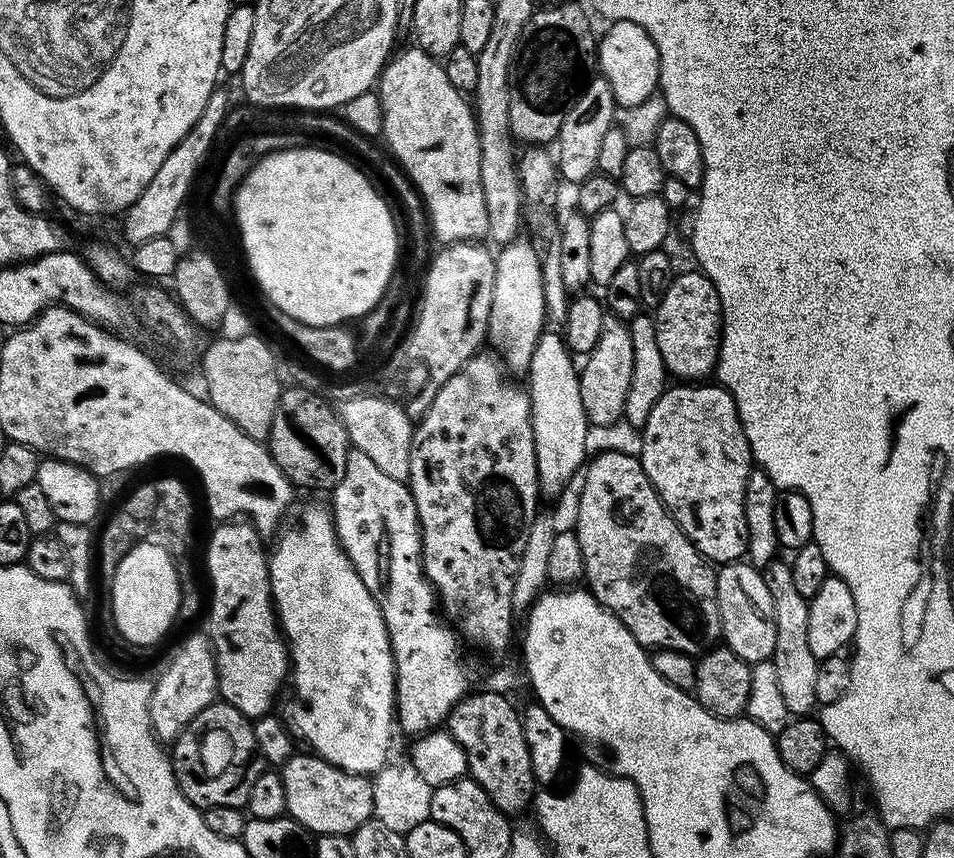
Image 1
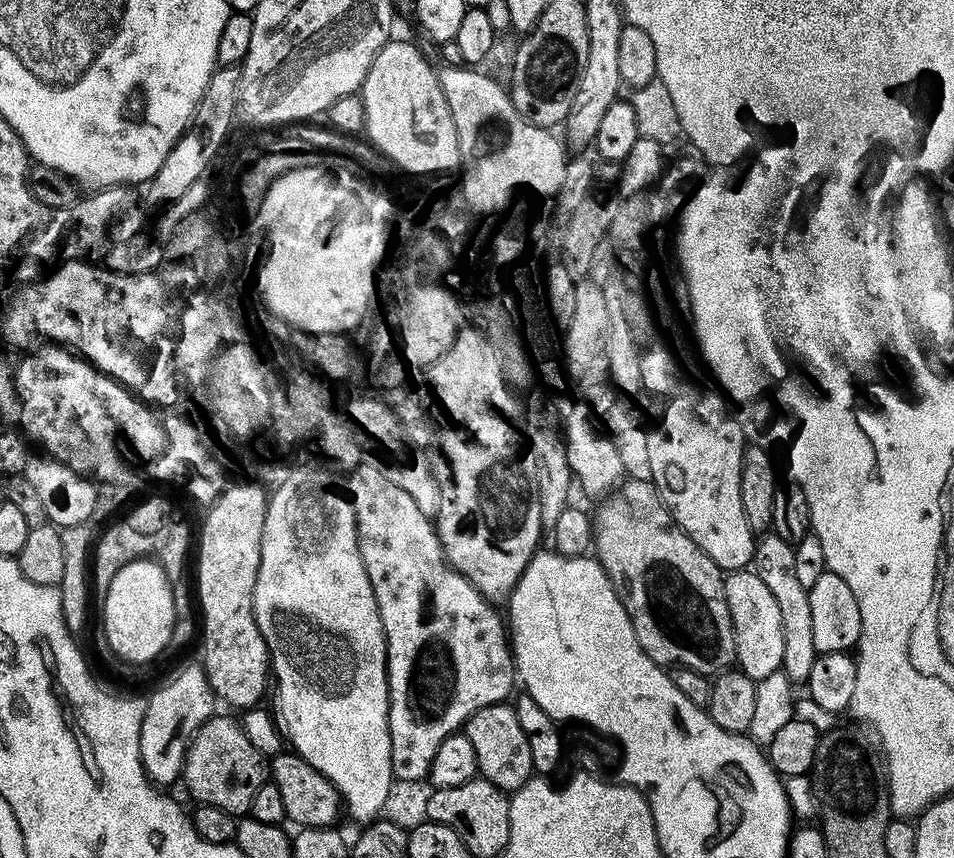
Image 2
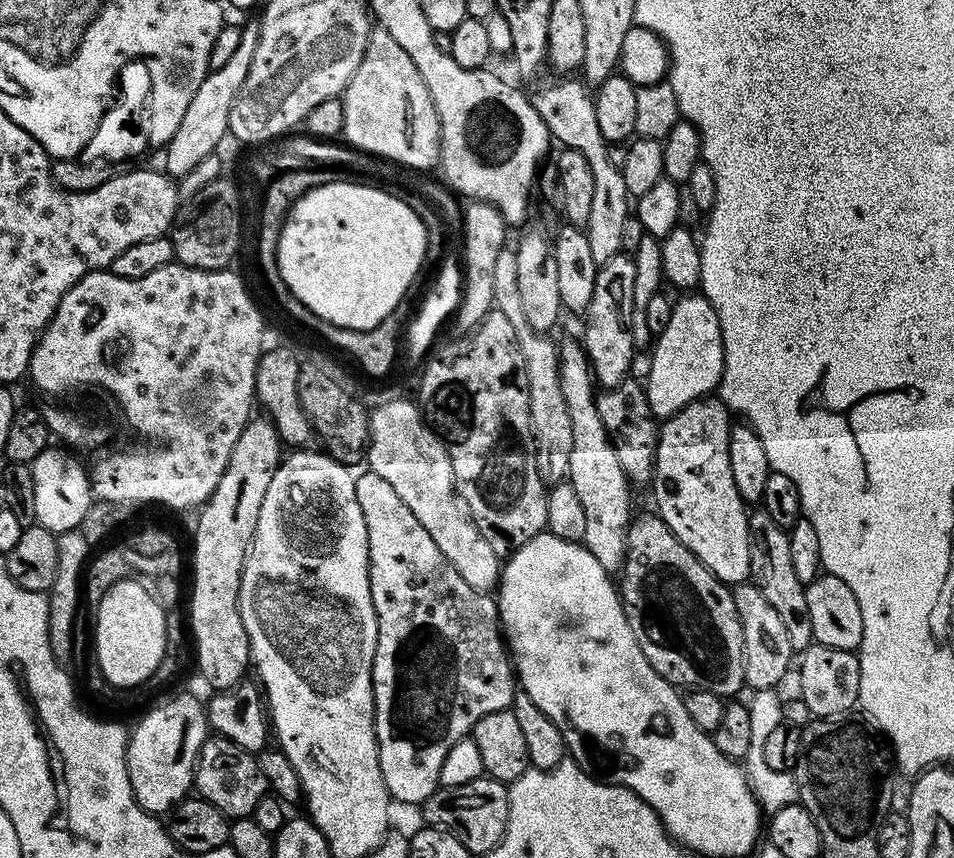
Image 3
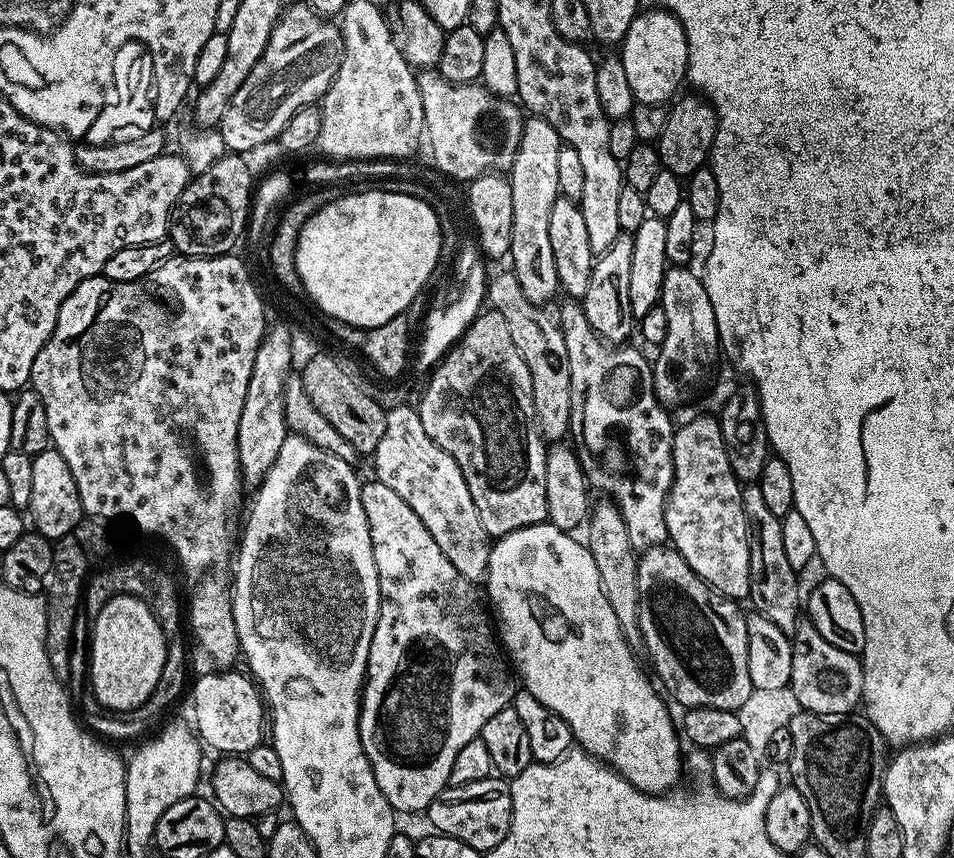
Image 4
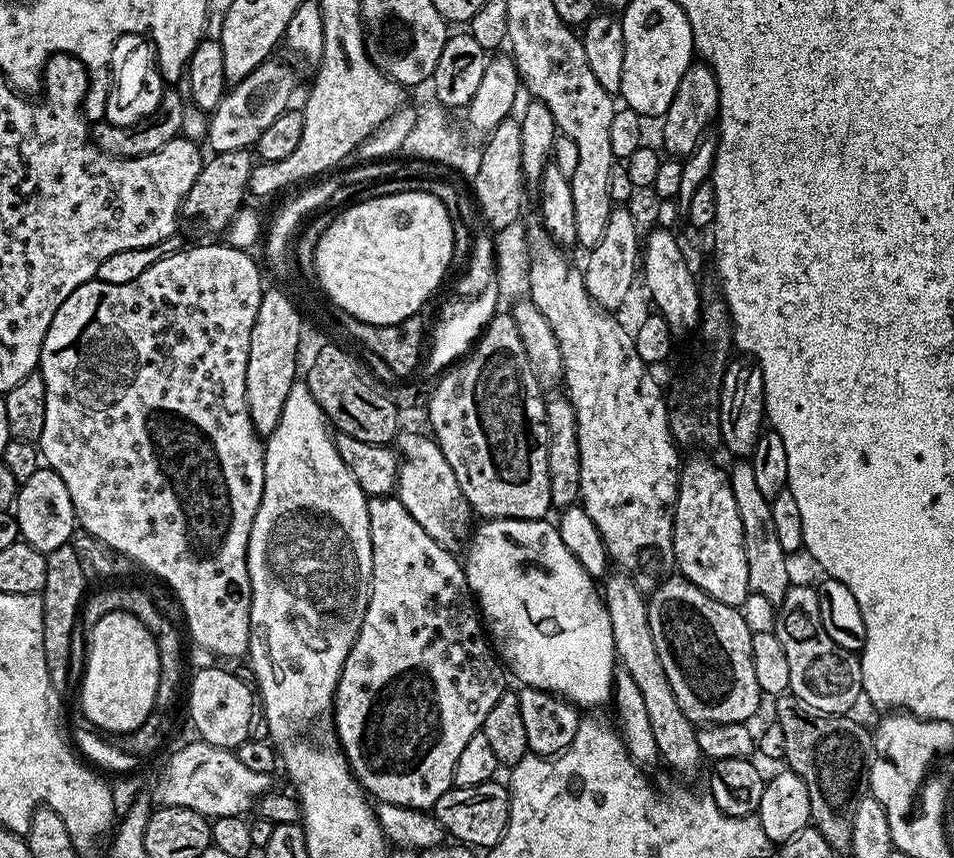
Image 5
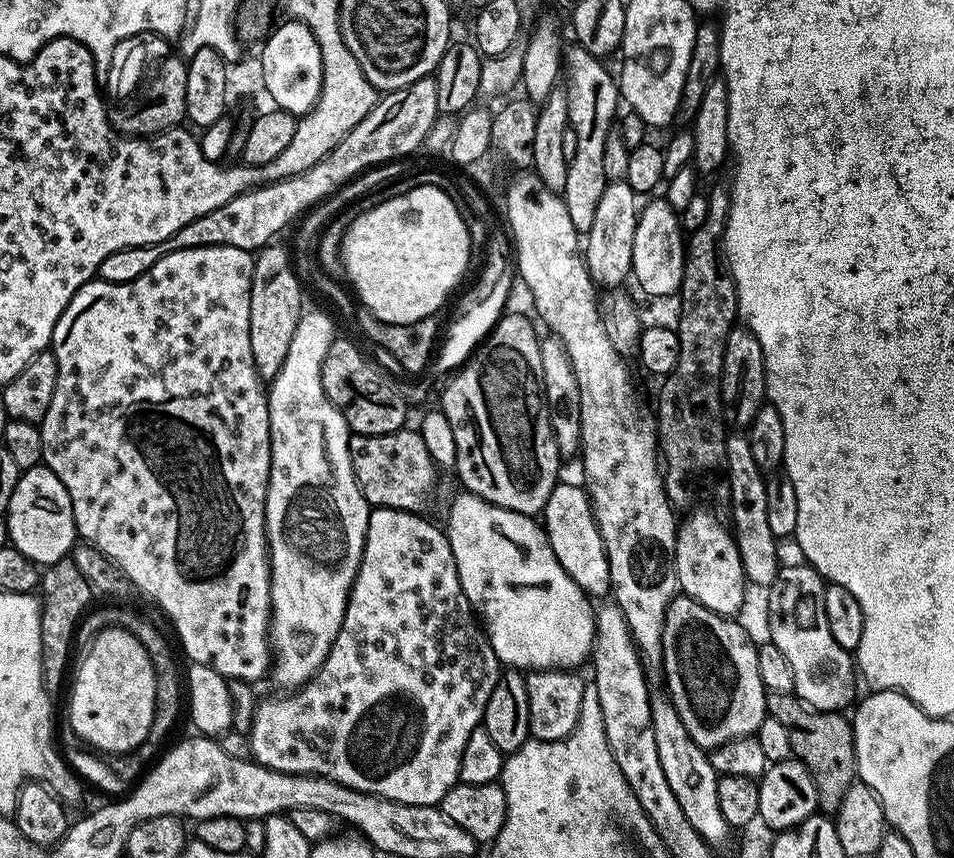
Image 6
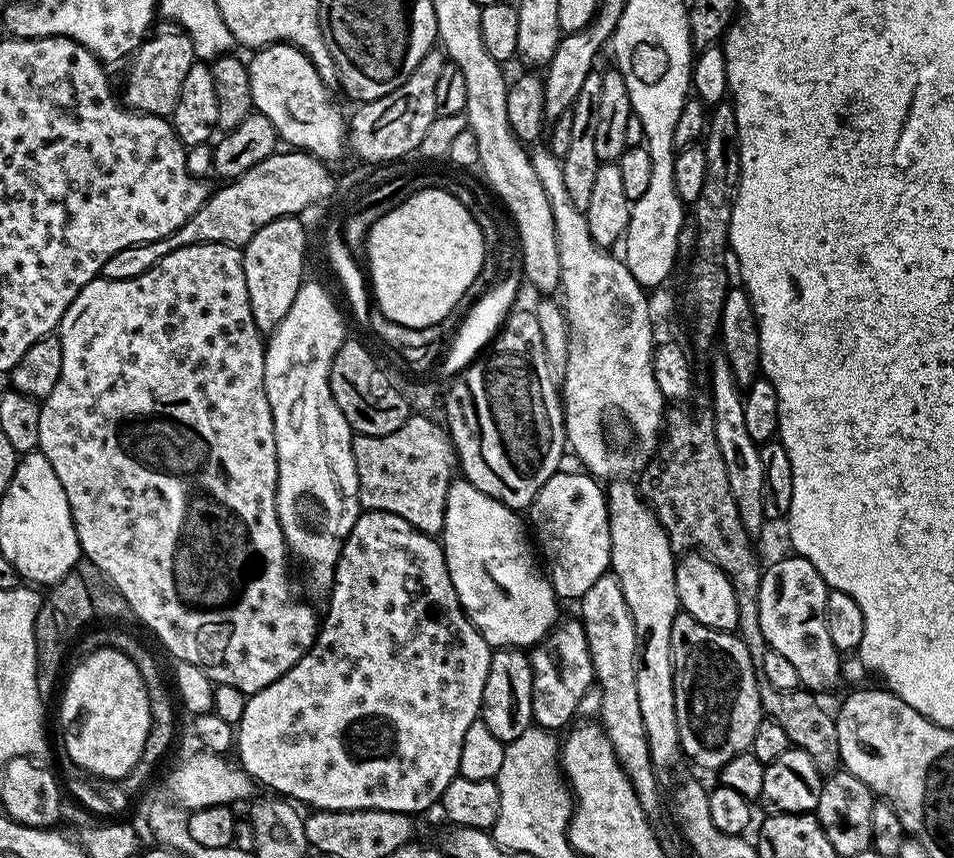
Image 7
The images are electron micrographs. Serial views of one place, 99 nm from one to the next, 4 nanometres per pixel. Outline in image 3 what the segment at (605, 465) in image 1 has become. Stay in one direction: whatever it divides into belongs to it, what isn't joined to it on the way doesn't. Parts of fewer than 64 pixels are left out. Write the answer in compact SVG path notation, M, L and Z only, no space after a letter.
M658 514L651 515L652 516L637 515L632 523L629 524L628 549L626 550L622 575L619 577L621 580L618 580L618 591L624 601L624 612L628 616L630 630L634 630L634 638L638 638L638 646L642 650L642 654L646 654L650 666L654 666L654 670L657 674L660 675L663 680L667 680L669 684L679 686L684 690L701 688L721 698L735 697L732 695L734 695L739 688L743 689L745 687L745 682L744 639L742 638L742 626L738 618L738 610L734 606L734 598L732 597L733 589L729 587L729 585L723 584L723 582L672 533L670 526L666 526L666 522L661 516Z

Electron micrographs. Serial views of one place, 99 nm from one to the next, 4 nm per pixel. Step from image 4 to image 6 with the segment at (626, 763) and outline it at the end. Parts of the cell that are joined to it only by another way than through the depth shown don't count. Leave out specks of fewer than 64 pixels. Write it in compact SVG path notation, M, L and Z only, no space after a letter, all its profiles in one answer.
M457 491L458 494L452 500L452 505L448 508L448 524L446 523L446 535L450 542L450 550L454 554L454 562L458 566L458 578L460 579L461 593L472 603L472 611L482 621L482 627L492 643L492 649L501 665L507 666L512 670L576 670L579 664L589 659L592 654L592 643L596 637L596 613L593 601L562 570L562 562L554 554L554 550L548 545L548 535L545 534L543 527L533 517L524 516L514 510L506 510L502 506L494 506L486 502L482 497L476 496L473 492Z

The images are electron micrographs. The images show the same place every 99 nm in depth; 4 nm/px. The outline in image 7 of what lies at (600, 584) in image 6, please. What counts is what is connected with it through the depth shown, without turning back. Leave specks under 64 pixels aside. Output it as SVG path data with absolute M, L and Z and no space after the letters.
M555 472L526 509L526 520L542 553L547 578L561 601L580 601L586 590L609 571L612 562L605 489L591 475L580 472Z

